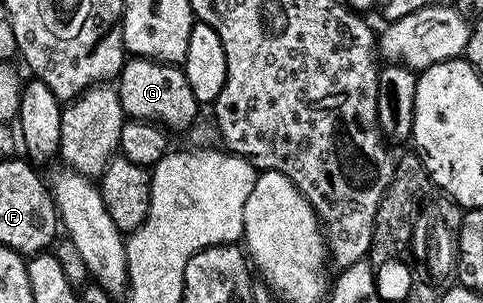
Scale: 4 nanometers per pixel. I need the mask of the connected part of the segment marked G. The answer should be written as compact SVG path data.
M133 57L121 70L115 86L121 107L129 119L141 119L144 123L155 123L166 129L189 129L198 118L199 105L195 93L191 93L191 85L187 85L187 77L180 66Z

